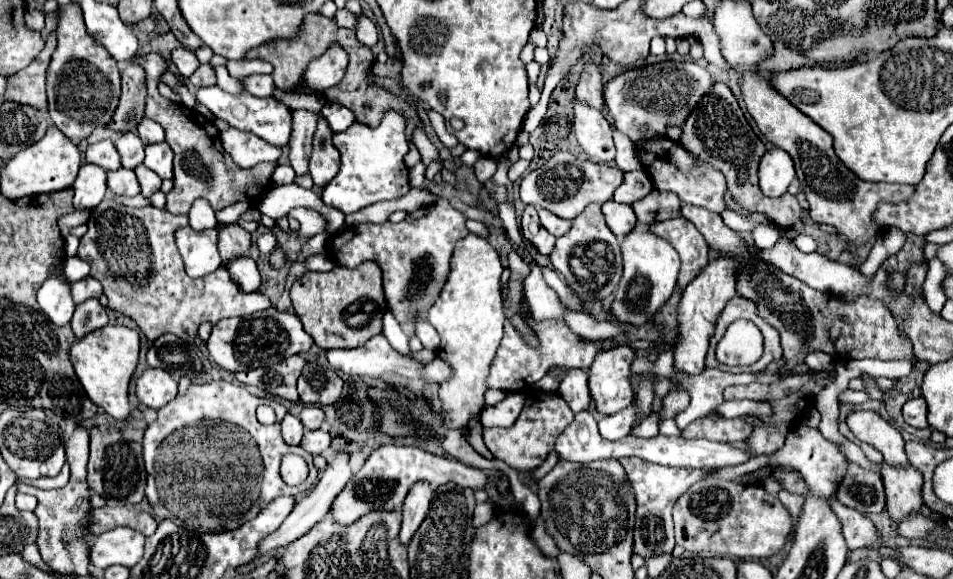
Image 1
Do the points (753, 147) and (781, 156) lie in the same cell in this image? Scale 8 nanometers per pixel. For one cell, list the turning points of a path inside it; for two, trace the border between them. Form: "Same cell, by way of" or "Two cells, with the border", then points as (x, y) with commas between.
Two cells, with the border (766, 150), (758, 165), (758, 183), (763, 194), (771, 198), (778, 198), (788, 192)

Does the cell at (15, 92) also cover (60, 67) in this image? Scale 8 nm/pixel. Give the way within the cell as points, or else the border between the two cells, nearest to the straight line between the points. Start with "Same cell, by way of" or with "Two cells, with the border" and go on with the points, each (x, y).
Two cells, with the border (47, 110), (48, 100), (46, 97), (46, 71), (48, 70), (53, 52), (56, 50), (56, 31)

